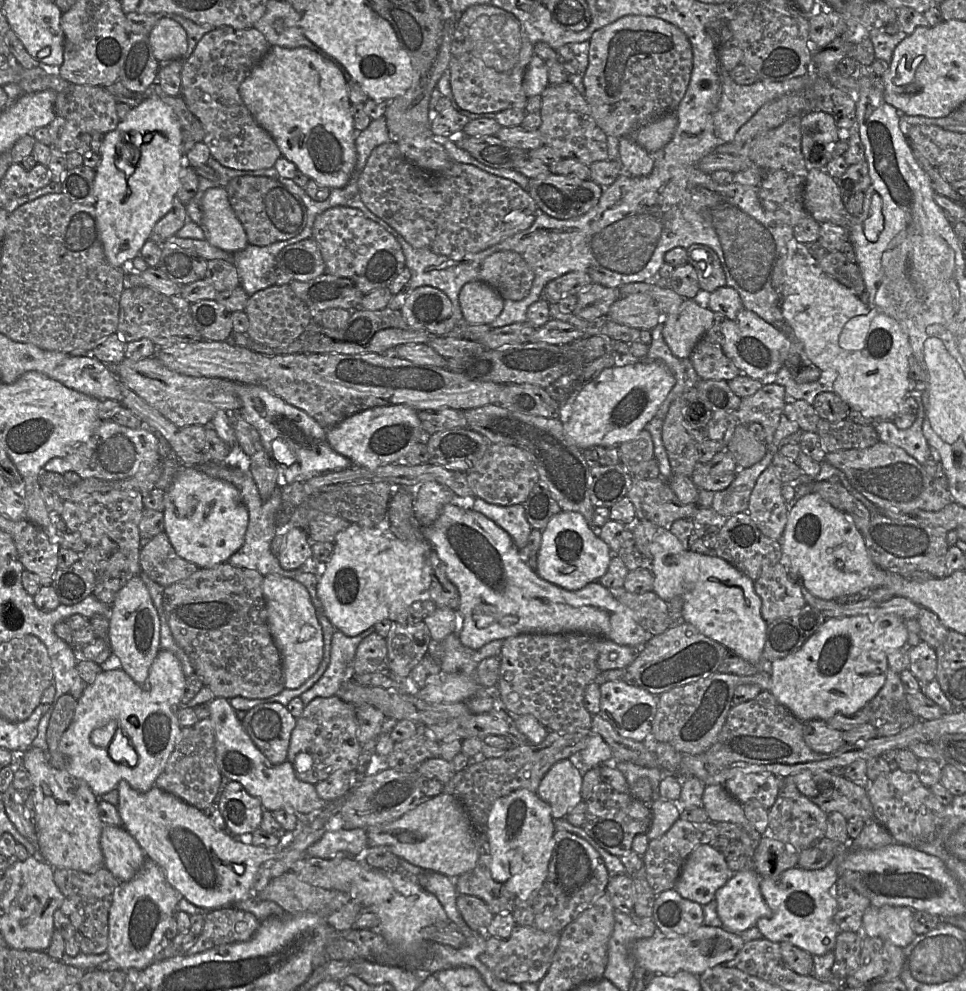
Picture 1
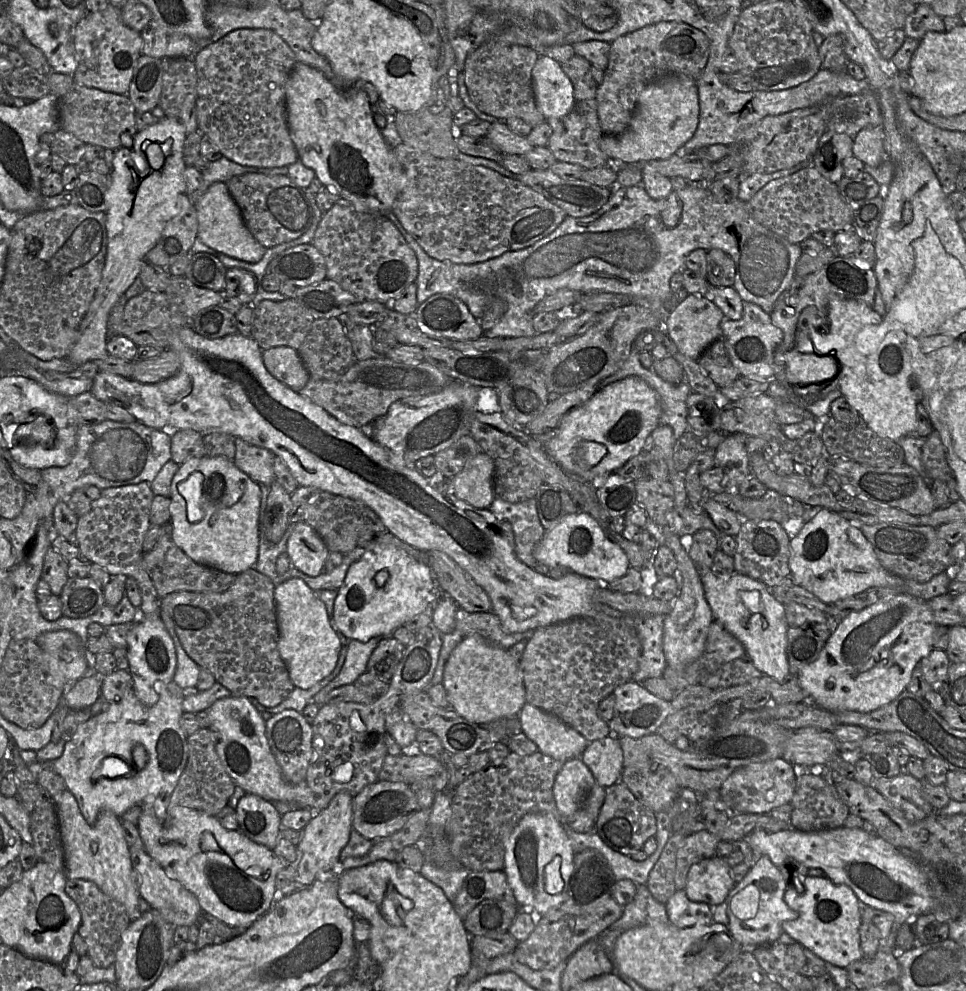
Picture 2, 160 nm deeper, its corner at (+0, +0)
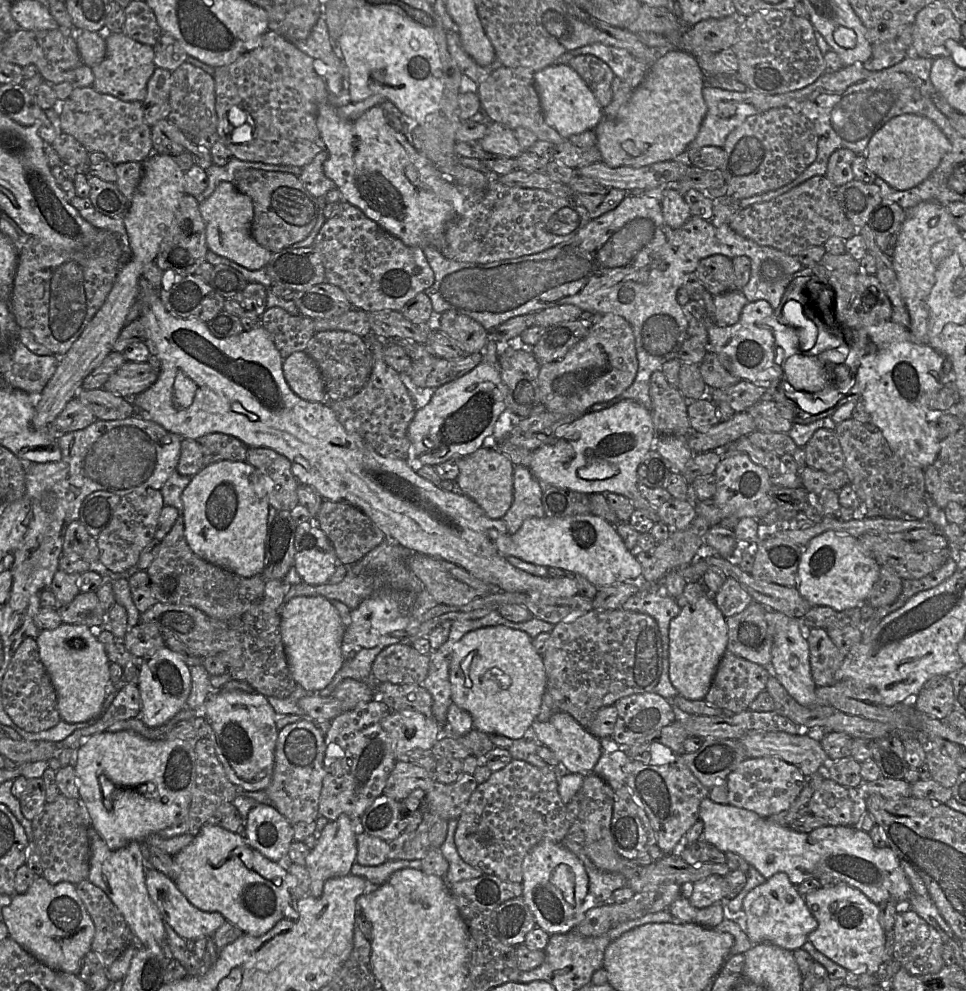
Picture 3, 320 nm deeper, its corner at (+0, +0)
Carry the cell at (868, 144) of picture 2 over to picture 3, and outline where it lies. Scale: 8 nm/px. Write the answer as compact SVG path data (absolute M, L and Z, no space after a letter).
M900 115L888 121L871 138L863 157L875 175L892 188L905 191L926 180L950 150L950 141L932 120L920 115Z

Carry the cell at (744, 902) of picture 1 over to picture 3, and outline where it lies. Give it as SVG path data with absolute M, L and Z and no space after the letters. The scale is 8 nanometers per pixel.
M782 872L774 874L763 884L752 889L743 899L742 912L746 919L746 934L752 944L771 944L794 951L802 948L804 943L808 941L808 935L818 926L818 922L809 911L804 897L798 894L796 886Z

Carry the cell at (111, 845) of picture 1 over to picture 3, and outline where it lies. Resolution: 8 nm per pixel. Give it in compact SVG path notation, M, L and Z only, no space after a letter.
M155 868L145 869L145 877L149 896L157 906L164 922L184 939L196 940L200 937L213 936L214 932L226 922L219 912L205 912L194 906L178 889L173 879Z

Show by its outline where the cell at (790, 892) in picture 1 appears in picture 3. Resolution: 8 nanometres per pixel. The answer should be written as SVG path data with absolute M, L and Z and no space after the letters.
M845 883L822 887L804 897L818 922L808 941L833 962L853 973L880 974L886 961L885 932L879 921L879 906L857 888Z

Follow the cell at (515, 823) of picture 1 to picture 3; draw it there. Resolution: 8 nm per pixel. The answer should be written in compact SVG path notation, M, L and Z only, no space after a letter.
M543 842L535 846L523 861L522 895L536 926L549 935L566 934L584 919L585 913L598 903L589 892L589 879L580 860L561 843Z

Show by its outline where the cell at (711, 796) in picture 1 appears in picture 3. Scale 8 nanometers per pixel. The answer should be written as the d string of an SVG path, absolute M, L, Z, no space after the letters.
M709 798L703 799L700 803L699 819L703 822L702 839L722 852L739 854L749 865L755 867L765 879L782 872L788 876L794 885L798 885L809 878L828 876L838 883L845 883L857 888L878 905L887 900L895 900L898 903L907 902L911 897L910 881L894 851L890 847L876 847L869 834L855 826L828 825L810 832L799 832L790 827L780 826L752 811L730 804L718 804Z

